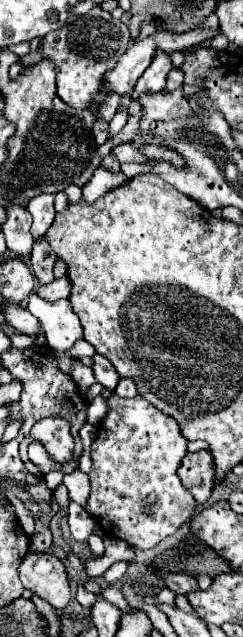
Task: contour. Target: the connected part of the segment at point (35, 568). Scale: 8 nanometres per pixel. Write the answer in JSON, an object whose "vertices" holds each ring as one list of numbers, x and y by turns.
{"vertices":[[52,553,26,555,20,565,20,581,26,589,40,595,56,611,70,607,72,589,64,563]]}

